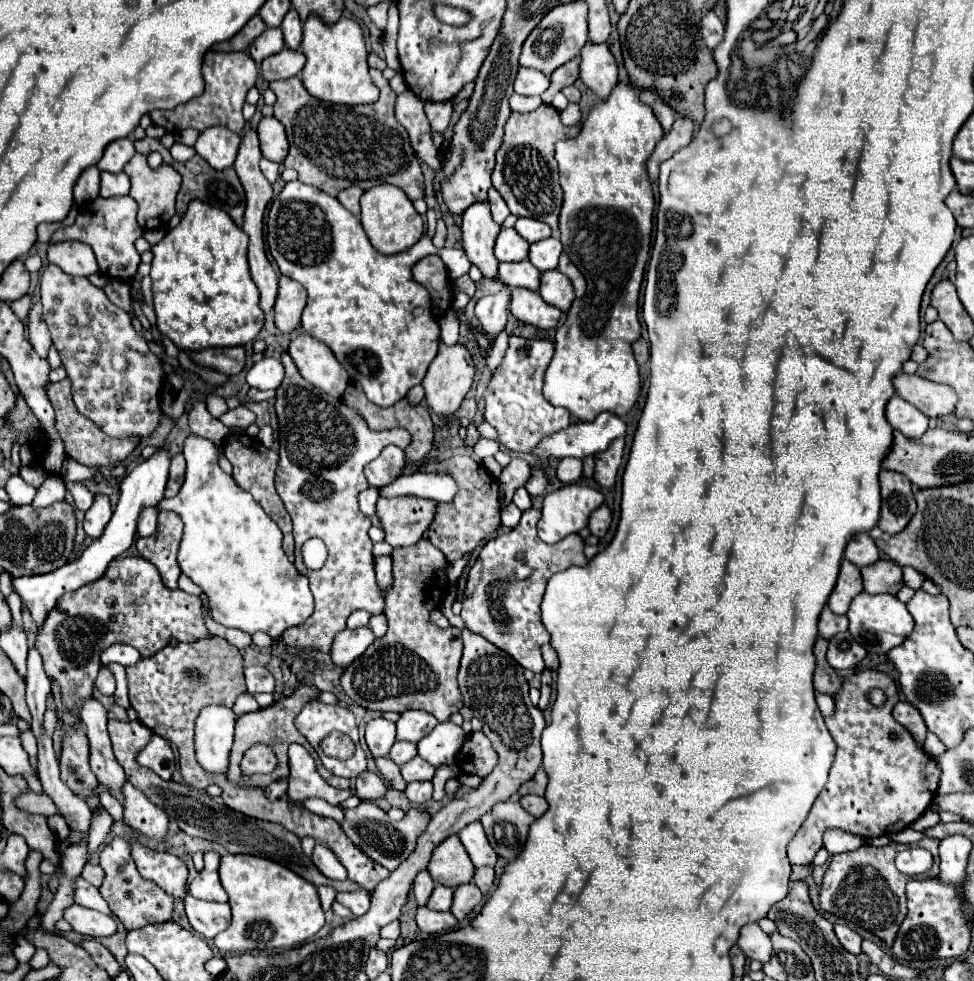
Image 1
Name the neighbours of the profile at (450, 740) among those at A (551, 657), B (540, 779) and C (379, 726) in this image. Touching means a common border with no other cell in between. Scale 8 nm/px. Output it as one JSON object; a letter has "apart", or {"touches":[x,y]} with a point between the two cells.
{"A":"apart","B":"apart","C":"apart"}

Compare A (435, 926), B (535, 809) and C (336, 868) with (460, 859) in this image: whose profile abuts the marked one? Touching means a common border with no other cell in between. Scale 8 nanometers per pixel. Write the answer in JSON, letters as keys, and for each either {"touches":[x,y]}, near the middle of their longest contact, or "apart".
{"A":"apart","B":"apart","C":"apart"}

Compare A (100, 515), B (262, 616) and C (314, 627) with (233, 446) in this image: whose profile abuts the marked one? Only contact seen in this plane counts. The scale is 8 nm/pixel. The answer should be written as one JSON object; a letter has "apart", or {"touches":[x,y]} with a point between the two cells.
{"A":"apart","B":{"touches":[263,511]},"C":{"touches":[283,503]}}

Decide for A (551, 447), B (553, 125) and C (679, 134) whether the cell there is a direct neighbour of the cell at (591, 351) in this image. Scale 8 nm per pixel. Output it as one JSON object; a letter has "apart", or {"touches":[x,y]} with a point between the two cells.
{"A":{"touches":[597,416]},"B":{"touches":[558,174]},"C":{"touches":[649,158]}}

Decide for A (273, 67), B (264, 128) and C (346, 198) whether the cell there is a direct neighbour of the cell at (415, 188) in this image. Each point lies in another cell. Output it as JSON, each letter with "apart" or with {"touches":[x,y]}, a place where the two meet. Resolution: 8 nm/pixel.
{"A":{"touches":[284,78]},"B":{"touches":[286,136]},"C":{"touches":[350,187]}}

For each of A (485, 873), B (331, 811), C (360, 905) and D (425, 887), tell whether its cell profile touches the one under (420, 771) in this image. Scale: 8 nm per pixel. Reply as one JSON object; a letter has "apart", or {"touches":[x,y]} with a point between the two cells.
{"A":"apart","B":"apart","C":"apart","D":"apart"}

